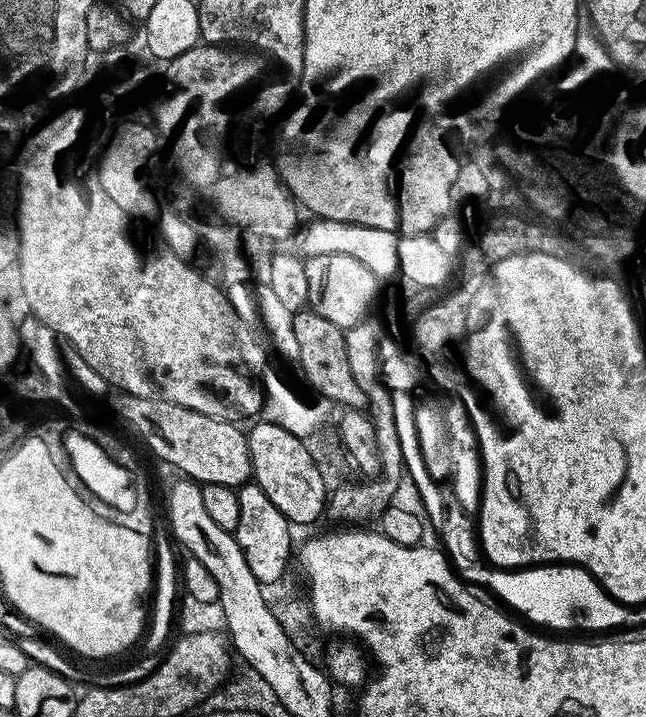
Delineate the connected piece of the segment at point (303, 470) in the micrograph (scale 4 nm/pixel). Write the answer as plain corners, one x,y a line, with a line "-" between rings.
259,422
247,429
248,449
252,463
252,480
262,490
266,490
266,498
282,510
282,514
293,525
312,524
326,512
326,488
324,492
324,476
316,469
316,460
301,437
290,434
290,430
282,430
282,426

